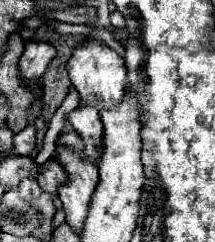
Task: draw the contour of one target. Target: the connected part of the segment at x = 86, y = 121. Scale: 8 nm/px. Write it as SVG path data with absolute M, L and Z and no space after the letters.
M82 103L66 119L68 122L66 122L61 133L71 131L74 127L86 143L84 155L98 161L100 153L102 153L102 131L104 131L98 109L92 109L92 105Z

